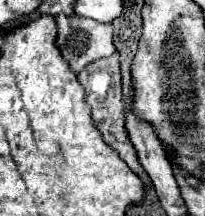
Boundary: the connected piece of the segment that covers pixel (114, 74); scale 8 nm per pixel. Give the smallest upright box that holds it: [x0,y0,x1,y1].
[79,53,153,189]

